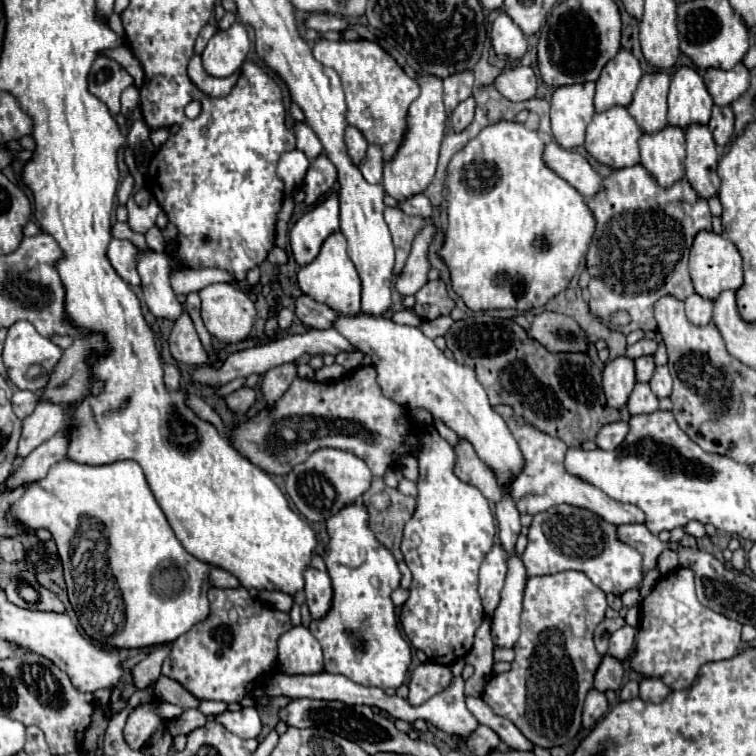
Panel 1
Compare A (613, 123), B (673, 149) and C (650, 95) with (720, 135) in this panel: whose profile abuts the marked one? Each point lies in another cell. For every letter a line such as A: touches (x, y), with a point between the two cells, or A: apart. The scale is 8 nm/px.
A: apart
B: apart
C: apart

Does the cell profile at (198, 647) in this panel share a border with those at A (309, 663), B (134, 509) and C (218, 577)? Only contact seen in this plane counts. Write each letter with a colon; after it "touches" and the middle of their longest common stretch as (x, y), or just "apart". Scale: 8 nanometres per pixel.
A: touches (279, 636)
B: touches (202, 619)
C: touches (224, 588)

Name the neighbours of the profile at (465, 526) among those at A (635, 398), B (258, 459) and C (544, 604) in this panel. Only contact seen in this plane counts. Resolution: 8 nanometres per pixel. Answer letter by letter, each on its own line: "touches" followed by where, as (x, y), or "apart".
A: apart
B: touches (420, 444)
C: apart

